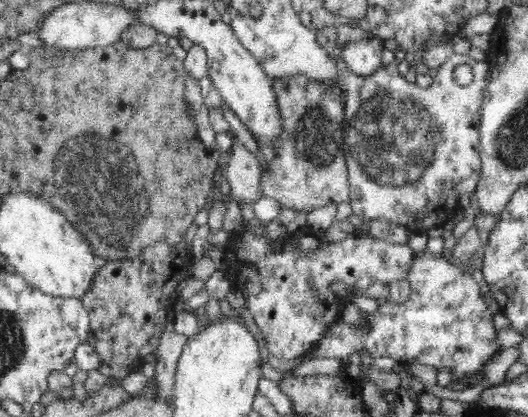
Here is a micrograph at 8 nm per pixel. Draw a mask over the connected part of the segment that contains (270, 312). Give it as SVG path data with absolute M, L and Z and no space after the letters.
M279 220L264 223L264 228L267 234L262 236L248 228L244 228L239 234L230 234L224 247L225 261L221 266L229 271L229 278L233 276L231 281L238 280L237 275L242 272L243 277L239 280L243 282L246 308L260 328L269 354L280 360L294 360L312 352L328 328L340 320L341 305L345 300L330 289L332 282L344 282L348 287L363 292L375 282L390 284L408 279L415 264L415 252L408 244L391 243L370 234L349 236L338 243L324 242L316 252L304 254L295 246L294 233L286 231Z

